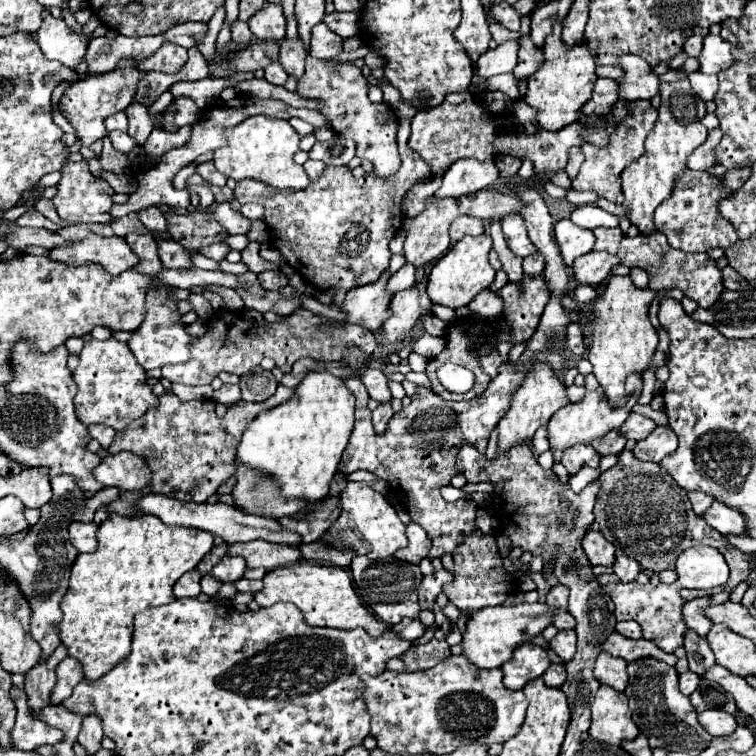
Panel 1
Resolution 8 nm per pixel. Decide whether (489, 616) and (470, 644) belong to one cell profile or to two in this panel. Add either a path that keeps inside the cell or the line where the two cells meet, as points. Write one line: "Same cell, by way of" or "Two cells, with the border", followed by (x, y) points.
Same cell, by way of (479, 625)

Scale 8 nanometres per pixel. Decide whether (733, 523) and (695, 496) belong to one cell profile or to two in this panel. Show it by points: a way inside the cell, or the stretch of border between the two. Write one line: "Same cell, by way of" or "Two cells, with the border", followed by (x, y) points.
Two cells, with the border (701, 516), (706, 512), (706, 509), (708, 509), (708, 507), (710, 507), (710, 505), (715, 500)

